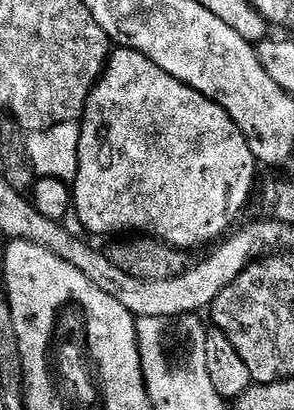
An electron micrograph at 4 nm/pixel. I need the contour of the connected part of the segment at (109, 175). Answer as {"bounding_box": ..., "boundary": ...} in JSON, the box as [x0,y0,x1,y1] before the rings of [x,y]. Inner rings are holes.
{"bounding_box":[73,47,257,250],"boundary":[[[116,47],[107,57],[107,67],[89,94],[87,105],[79,124],[81,130],[81,146],[79,147],[79,169],[73,181],[73,212],[79,220],[95,236],[111,236],[116,234],[142,234],[147,238],[162,240],[172,248],[192,250],[202,244],[214,245],[220,238],[226,237],[236,227],[235,219],[243,212],[251,191],[255,188],[255,168],[257,161],[253,150],[249,150],[249,142],[243,131],[229,118],[229,114],[216,100],[205,98],[197,90],[182,84],[177,78],[165,74],[161,66],[157,66],[145,54],[137,54],[132,48]]]}

